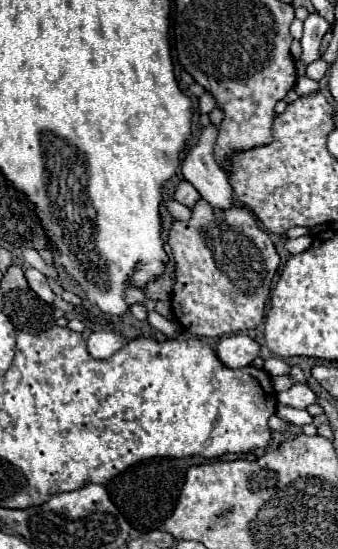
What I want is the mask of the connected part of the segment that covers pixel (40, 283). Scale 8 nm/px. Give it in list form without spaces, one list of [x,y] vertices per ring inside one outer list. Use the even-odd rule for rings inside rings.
[[[37,269],[25,271],[25,277],[27,277],[27,281],[29,281],[29,287],[31,287],[45,303],[53,305],[55,293],[53,293],[53,289],[51,289],[51,285],[49,285],[49,279],[47,279],[43,273],[39,273]]]

